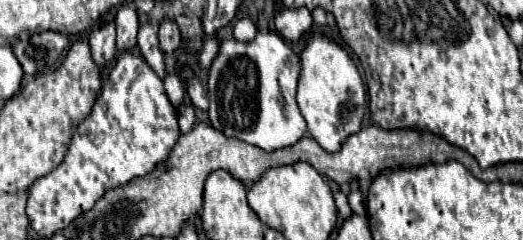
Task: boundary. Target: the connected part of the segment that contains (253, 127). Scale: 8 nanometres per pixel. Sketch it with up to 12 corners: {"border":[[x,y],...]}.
{"border":[[275,31],[221,41],[211,125],[263,151],[307,133]]}

